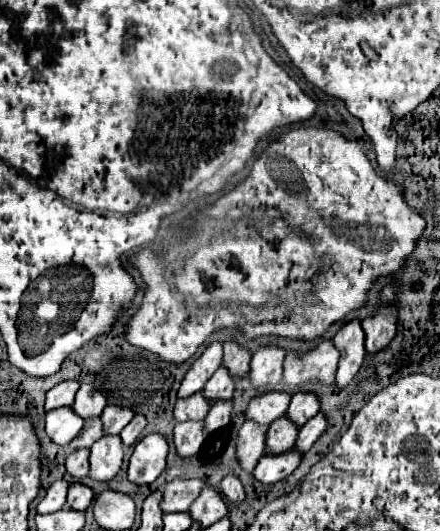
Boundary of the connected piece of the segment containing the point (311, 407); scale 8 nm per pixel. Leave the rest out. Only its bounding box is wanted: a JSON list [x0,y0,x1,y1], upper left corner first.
[285,393,319,427]

